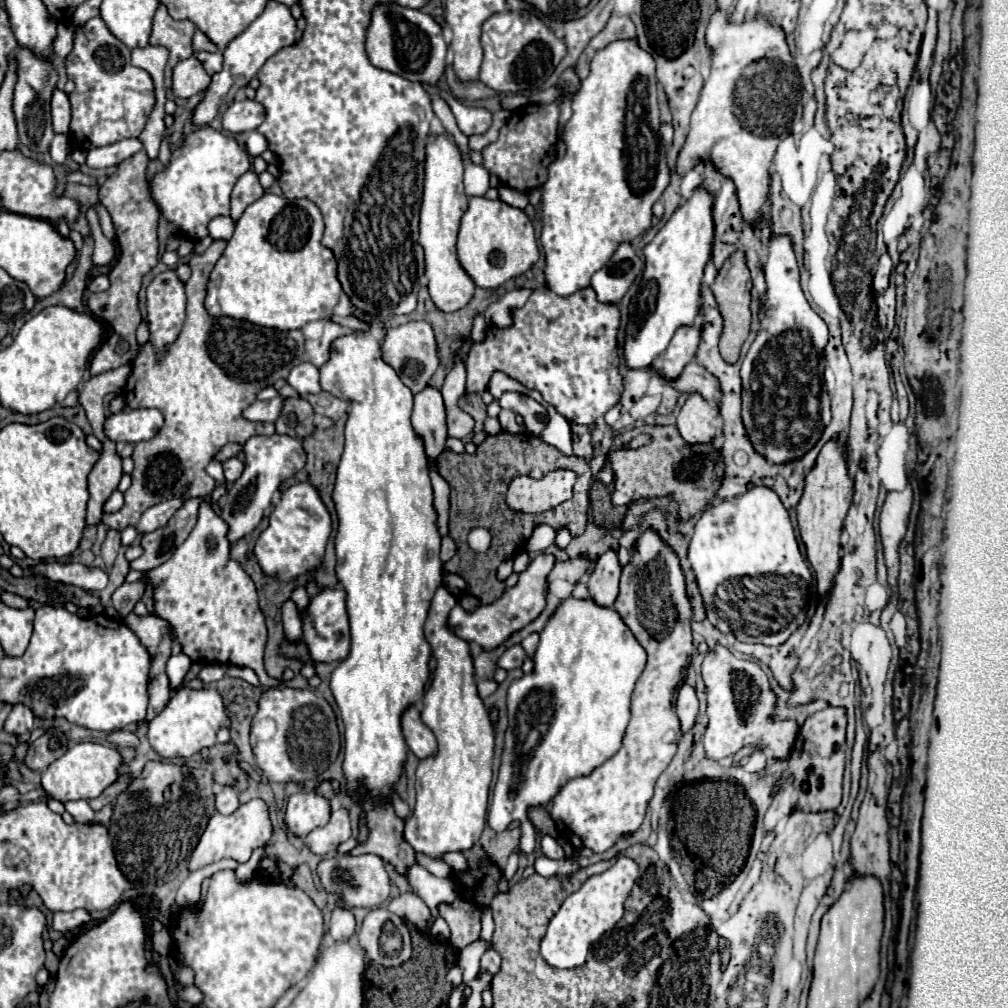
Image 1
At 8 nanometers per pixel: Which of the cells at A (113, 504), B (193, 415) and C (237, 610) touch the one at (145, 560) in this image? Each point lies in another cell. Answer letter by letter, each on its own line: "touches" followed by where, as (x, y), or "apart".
A: apart
B: touches (197, 496)
C: touches (185, 538)

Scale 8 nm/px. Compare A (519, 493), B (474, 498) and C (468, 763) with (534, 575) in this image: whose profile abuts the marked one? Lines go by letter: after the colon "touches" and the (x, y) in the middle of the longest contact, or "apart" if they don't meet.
A: apart
B: touches (494, 601)
C: touches (451, 630)

